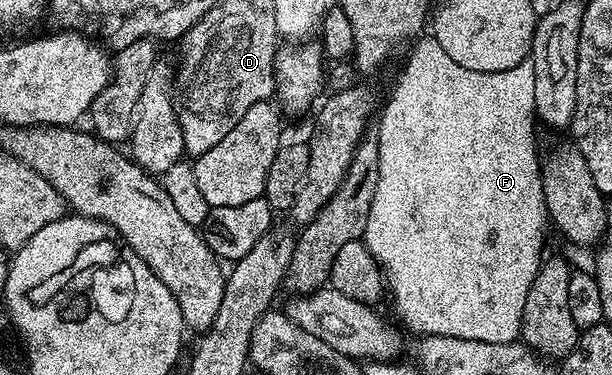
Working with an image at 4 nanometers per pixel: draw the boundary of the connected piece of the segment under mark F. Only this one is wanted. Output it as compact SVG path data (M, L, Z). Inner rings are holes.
M420 38L420 39L417 39L417 40L416 40L416 41L415 41L415 43L413 43L413 44L416 44L416 43L417 43L417 44L416 44L416 45L414 45L414 46L413 46L413 48L412 48L412 53L410 53L410 54L409 54L409 56L408 56L408 61L406 61L406 62L405 62L405 64L404 64L404 69L402 69L402 70L401 70L401 72L400 72L400 77L398 77L398 78L397 78L397 80L396 80L396 85L394 85L394 86L393 86L393 88L392 88L392 93L390 93L390 94L389 94L389 96L388 96L388 105L386 105L386 106L385 106L385 108L384 108L384 113L382 113L382 114L381 114L381 116L380 116L380 132L379 132L379 131L378 131L378 135L377 135L377 136L376 136L376 141L377 141L377 142L378 142L378 190L374 190L374 202L370 202L370 218L366 218L366 230L365 230L365 231L364 231L364 235L363 235L363 237L362 237L362 239L363 239L363 241L364 241L364 243L365 243L365 244L367 244L367 246L368 246L368 249L369 249L369 250L370 250L370 254L371 254L371 255L372 255L372 257L373 257L373 258L374 258L374 259L376 259L376 260L377 260L377 261L378 261L378 263L379 263L379 264L380 264L380 271L381 271L381 272L383 272L383 273L384 273L384 275L385 275L385 277L386 277L386 288L387 288L387 291L388 291L388 292L389 292L389 293L390 293L390 300L391 300L391 296L392 296L392 308L393 308L393 310L394 310L394 311L396 311L396 316L397 316L397 318L398 318L398 319L400 319L400 320L401 320L401 322L400 322L400 321L399 321L399 323L400 323L400 324L401 324L401 325L403 325L403 327L404 327L404 328L405 328L405 329L407 329L407 328L406 328L406 327L408 327L408 328L409 328L409 330L410 330L410 331L412 331L412 332L416 332L416 333L415 333L415 334L423 334L423 335L426 335L426 336L453 336L453 337L454 337L454 338L464 338L464 339L466 339L466 340L495 340L495 341L497 341L497 342L507 342L507 341L510 341L510 340L514 340L514 339L517 339L517 337L519 337L519 335L520 335L520 323L521 323L521 322L522 322L522 306L526 306L526 294L527 294L527 293L528 293L528 291L529 291L529 290L530 290L530 282L534 282L534 278L535 278L535 277L536 277L536 276L537 276L537 275L538 275L538 274L539 274L539 272L540 272L540 265L541 265L541 263L542 263L542 257L543 257L543 256L544 256L544 255L545 255L545 252L544 252L544 235L546 235L546 234L547 234L547 232L548 232L548 228L549 228L549 230L550 230L550 221L549 221L549 219L548 219L548 207L547 207L547 206L545 206L545 204L544 204L544 178L543 178L543 175L542 175L542 160L541 160L541 157L539 157L539 158L538 158L538 157L536 157L536 146L535 146L535 144L534 144L534 136L533 136L533 134L532 134L532 120L533 120L533 124L534 124L534 113L535 113L535 110L536 110L536 107L535 107L535 106L534 106L534 66L533 66L533 65L532 65L532 61L531 61L531 59L527 59L527 60L523 60L523 61L522 61L522 62L518 62L518 66L510 66L510 70L498 70L498 71L497 71L497 72L479 72L479 71L478 71L478 70L466 70L466 66L458 66L458 62L454 62L454 58L450 58L450 54L446 54L446 50L442 50L442 46L438 46L438 42L437 42L437 41L436 41L436 39L434 39L434 38L427 38L427 39L428 39L428 40L424 40L424 39L425 39L425 38Z

